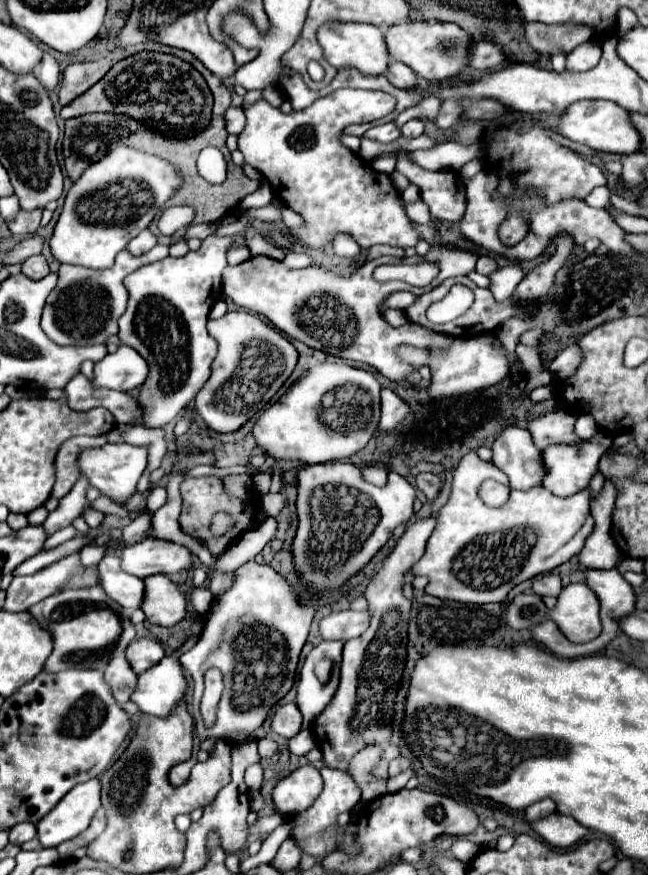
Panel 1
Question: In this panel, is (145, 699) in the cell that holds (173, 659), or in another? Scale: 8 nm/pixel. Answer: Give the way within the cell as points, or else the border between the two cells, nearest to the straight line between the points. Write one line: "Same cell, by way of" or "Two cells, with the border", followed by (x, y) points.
Same cell, by way of (157, 681)

